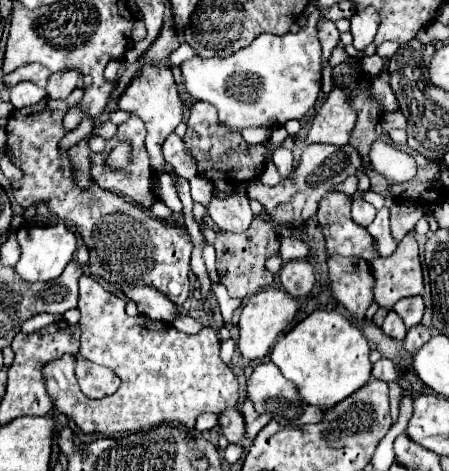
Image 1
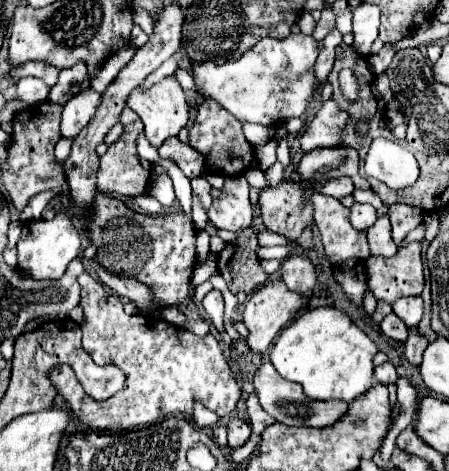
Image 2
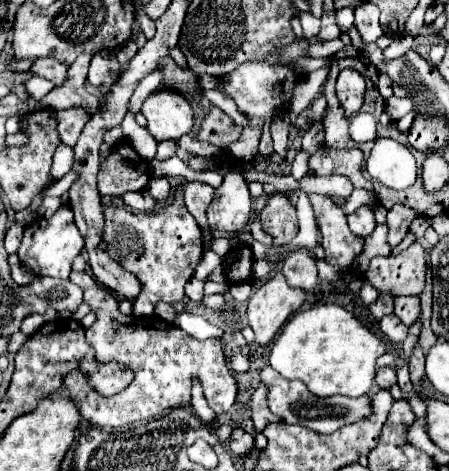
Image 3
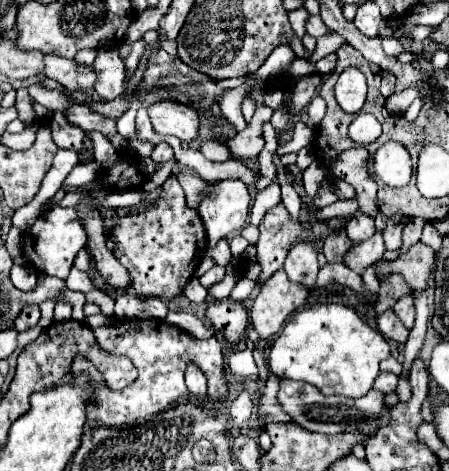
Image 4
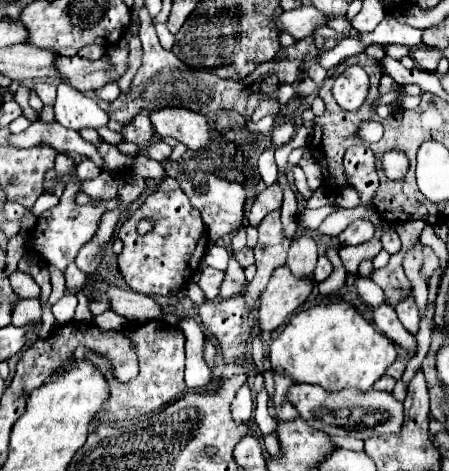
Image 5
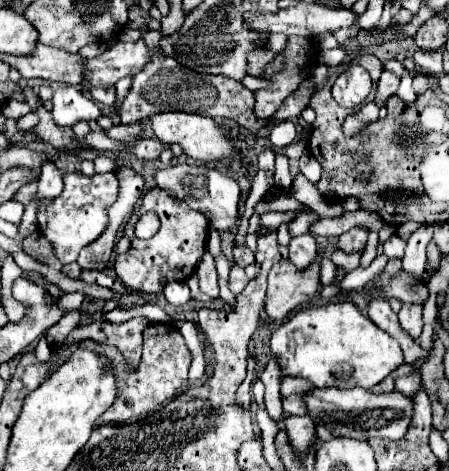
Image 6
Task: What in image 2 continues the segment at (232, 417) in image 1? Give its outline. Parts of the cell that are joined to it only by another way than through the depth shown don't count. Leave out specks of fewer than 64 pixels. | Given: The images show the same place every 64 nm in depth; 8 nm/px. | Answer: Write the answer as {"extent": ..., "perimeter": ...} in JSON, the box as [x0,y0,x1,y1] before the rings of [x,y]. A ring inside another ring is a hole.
{"extent":[228,418,250,448],"perimeter":[[[230,418],[228,420],[228,446],[236,448],[242,446],[250,438],[250,426],[242,418]]]}

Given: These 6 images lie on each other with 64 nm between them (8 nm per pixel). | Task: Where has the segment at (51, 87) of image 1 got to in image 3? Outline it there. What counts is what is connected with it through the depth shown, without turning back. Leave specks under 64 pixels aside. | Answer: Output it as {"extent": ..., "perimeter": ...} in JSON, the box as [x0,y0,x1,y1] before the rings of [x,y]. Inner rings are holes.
{"extent":[42,56,100,114],"perimeter":[[[78,56],[76,62],[68,68],[68,76],[62,86],[56,86],[42,98],[44,108],[54,108],[54,110],[66,110],[74,106],[86,106],[86,110],[92,114],[96,112],[100,100],[98,96],[90,94],[86,90],[86,74],[90,66],[92,56]]]}

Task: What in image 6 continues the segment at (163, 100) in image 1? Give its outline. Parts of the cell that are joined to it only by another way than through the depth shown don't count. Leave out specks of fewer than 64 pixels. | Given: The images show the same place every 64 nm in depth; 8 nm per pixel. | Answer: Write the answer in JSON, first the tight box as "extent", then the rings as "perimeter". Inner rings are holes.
{"extent":[150,112,232,160],"perimeter":[[[160,112],[152,116],[150,122],[160,142],[180,144],[184,152],[196,160],[220,160],[232,152],[232,144],[228,142],[228,136],[218,128],[218,124],[214,124],[212,118],[200,114],[188,114],[188,112]]]}

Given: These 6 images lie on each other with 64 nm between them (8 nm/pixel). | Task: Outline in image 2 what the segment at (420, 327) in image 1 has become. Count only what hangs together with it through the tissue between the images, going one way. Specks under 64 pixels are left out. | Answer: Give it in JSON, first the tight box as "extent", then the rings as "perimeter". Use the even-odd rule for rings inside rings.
{"extent":[404,328,428,366],"perimeter":[[[412,328],[412,330],[410,330],[410,336],[408,336],[406,344],[404,344],[404,354],[406,354],[406,358],[408,358],[414,366],[418,366],[418,364],[420,364],[420,356],[422,356],[422,352],[424,352],[426,346],[428,346],[428,338],[422,336],[422,334],[418,332],[418,328]]]}

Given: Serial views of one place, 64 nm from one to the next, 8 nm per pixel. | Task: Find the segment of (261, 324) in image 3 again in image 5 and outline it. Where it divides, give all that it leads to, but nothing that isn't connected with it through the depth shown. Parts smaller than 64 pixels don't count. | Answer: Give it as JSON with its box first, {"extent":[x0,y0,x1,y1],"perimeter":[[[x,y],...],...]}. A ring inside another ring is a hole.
{"extent":[256,266,312,332],"perimeter":[[[280,266],[276,272],[272,272],[256,310],[258,328],[262,332],[278,330],[286,318],[308,300],[312,284],[312,280],[294,280],[286,266]]]}

